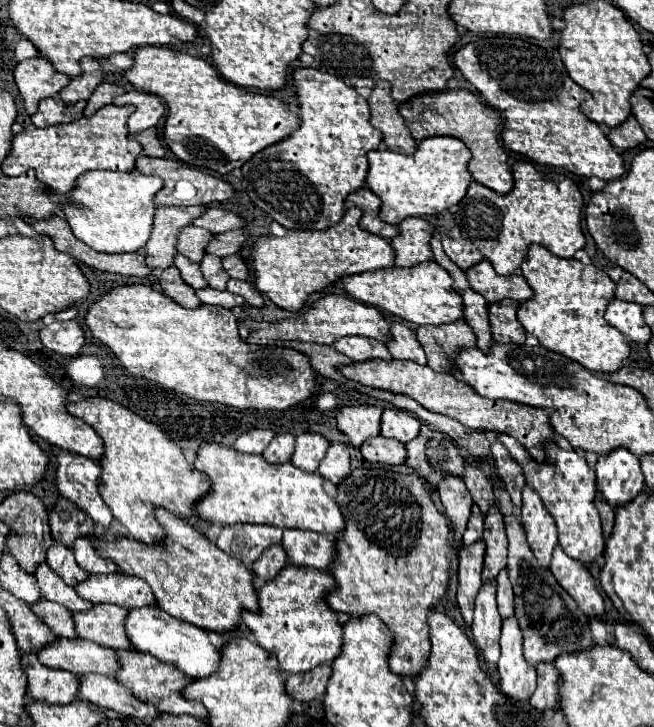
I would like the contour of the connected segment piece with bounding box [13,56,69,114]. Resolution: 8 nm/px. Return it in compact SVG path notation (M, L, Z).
M39 56L19 62L13 76L27 114L35 114L43 98L57 96L61 88L69 84L69 78L65 74L57 72L47 60Z

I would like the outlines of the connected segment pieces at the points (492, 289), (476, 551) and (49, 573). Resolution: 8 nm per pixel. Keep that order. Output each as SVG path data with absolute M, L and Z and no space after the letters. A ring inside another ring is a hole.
M481 260L467 270L467 282L487 302L503 300L503 298L523 302L531 294L531 288L523 276L519 274L501 276L493 270L493 266L487 260Z
M479 540L471 546L459 548L459 568L457 568L457 604L463 614L463 620L467 626L473 622L473 602L481 588L481 568L483 568L483 554L485 554L485 542Z
M45 562L37 566L35 578L37 578L37 586L39 586L39 590L41 590L41 596L43 596L45 600L63 604L65 608L69 608L69 610L73 610L73 612L91 608L91 604L85 602L85 600L81 600L81 598L77 596L77 592L75 592L71 586L67 586Z

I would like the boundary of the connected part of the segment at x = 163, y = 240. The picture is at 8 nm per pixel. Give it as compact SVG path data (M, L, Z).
M165 206L157 208L151 228L151 238L143 246L145 252L145 264L151 270L165 270L173 264L175 250L175 238L177 232L191 224L199 214L203 212L203 206Z

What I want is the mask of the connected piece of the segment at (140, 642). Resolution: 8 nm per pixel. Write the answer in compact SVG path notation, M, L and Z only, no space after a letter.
M143 606L143 608L127 610L125 632L129 636L129 642L137 650L151 654L151 656L155 656L157 660L161 660L165 664L177 666L187 676L199 678L199 676L209 676L209 672L217 670L219 650L209 642L205 630L197 628L193 624L187 624L183 620L173 618L167 612L159 610L157 606Z

